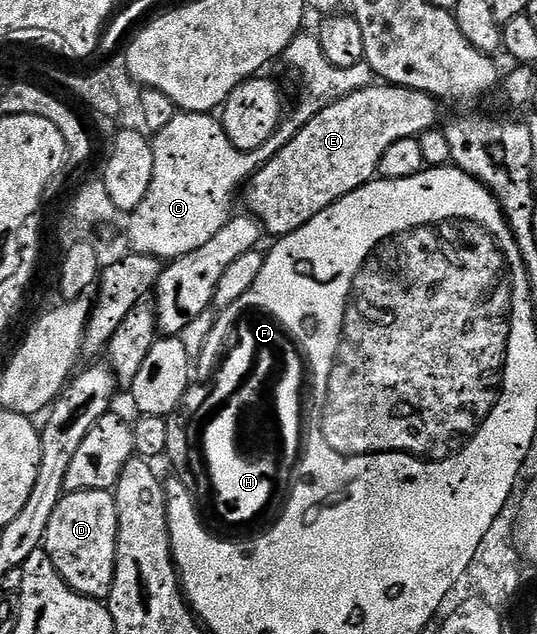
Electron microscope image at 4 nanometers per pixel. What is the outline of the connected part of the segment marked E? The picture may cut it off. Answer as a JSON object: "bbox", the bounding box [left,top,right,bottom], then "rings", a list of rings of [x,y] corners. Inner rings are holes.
{"bbox":[246,85,442,237],"rings":[[[371,85],[366,88],[362,88],[360,91],[352,92],[349,96],[342,97],[341,100],[336,101],[326,109],[322,109],[320,113],[313,120],[305,125],[297,136],[284,149],[282,149],[272,160],[266,161],[261,168],[256,171],[256,174],[251,176],[246,183],[246,191],[248,187],[248,207],[253,219],[257,219],[260,222],[261,228],[265,232],[268,231],[276,237],[283,237],[299,232],[301,227],[306,227],[308,222],[316,218],[318,213],[329,210],[335,203],[339,203],[342,197],[347,195],[355,195],[356,190],[360,187],[364,187],[367,183],[371,183],[373,179],[377,178],[380,162],[382,161],[382,153],[386,153],[386,149],[390,149],[390,145],[394,145],[394,141],[402,141],[403,139],[414,139],[419,137],[423,131],[431,131],[437,126],[436,123],[440,119],[440,110],[442,110],[441,104],[433,97],[433,95],[427,95],[422,93],[418,89],[406,89],[405,87],[393,87],[391,85]]]}

